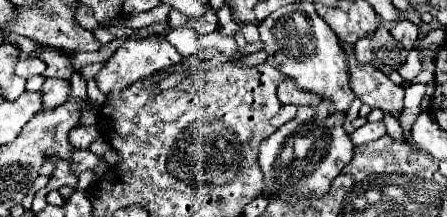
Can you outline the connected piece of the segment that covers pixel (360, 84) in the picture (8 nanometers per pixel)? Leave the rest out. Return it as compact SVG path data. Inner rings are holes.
M340 43L348 61L348 73L350 73L350 89L370 107L378 107L382 111L394 113L396 117L402 111L402 97L404 89L400 85L394 85L380 69L374 65L362 65L356 59L354 45Z

